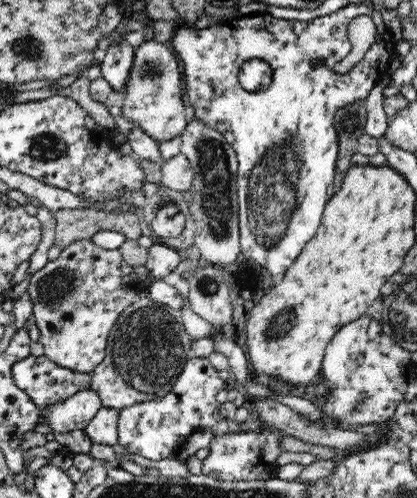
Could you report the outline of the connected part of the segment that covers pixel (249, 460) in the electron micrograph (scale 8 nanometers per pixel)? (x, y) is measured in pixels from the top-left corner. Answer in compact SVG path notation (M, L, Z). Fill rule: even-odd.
M258 419L260 426L254 430L228 431L224 434L212 432L211 442L207 446L209 454L202 460L201 473L220 481L259 480L263 472L275 474L280 466L277 458L283 452L280 439L290 434Z

